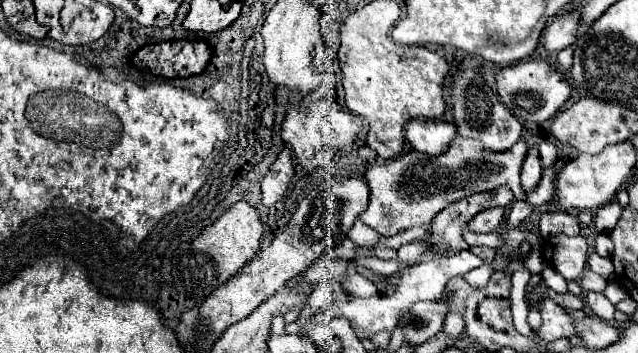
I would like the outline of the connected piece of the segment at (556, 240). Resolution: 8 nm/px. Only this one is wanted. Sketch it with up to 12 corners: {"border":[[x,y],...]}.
{"border":[[583,235],[547,237],[545,261],[567,281],[587,267]]}

